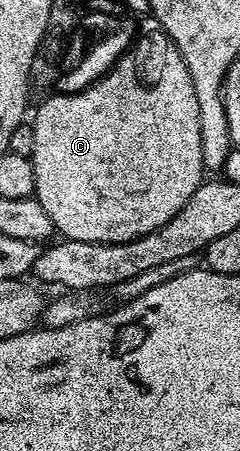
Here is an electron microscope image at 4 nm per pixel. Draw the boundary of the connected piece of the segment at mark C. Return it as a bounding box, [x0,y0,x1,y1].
[30,28,206,242]

